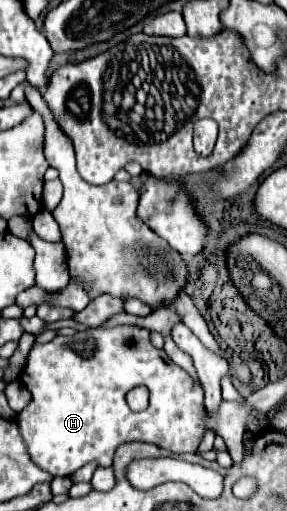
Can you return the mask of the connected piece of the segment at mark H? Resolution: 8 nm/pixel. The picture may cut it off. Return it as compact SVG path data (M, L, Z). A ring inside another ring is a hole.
M122 324L122 326L114 326L114 328L94 328L94 330L84 330L84 332L76 332L74 338L70 340L70 336L56 336L52 338L50 342L46 344L36 344L32 346L30 354L28 354L28 362L22 370L22 376L20 376L22 384L30 390L32 394L32 402L18 414L18 426L20 426L20 434L28 446L28 452L32 456L32 460L44 468L46 472L50 472L52 476L70 476L70 472L76 472L78 468L82 468L84 464L90 464L90 462L96 462L100 468L108 468L112 466L112 456L116 452L116 448L124 442L146 442L146 444L154 444L154 446L160 446L160 448L166 448L166 450L172 450L172 452L196 452L198 448L198 442L200 442L200 436L206 432L204 430L204 416L206 416L206 410L204 410L204 394L202 394L202 388L200 384L196 384L190 374L186 370L182 370L180 366L176 366L164 350L158 350L152 346L150 342L150 330L146 328L140 328L140 326L132 326L132 324ZM128 340L134 340L134 344L128 344ZM138 384L144 384L148 390L150 390L150 406L144 410L144 412L132 412L126 404L126 392L132 390L134 386Z

